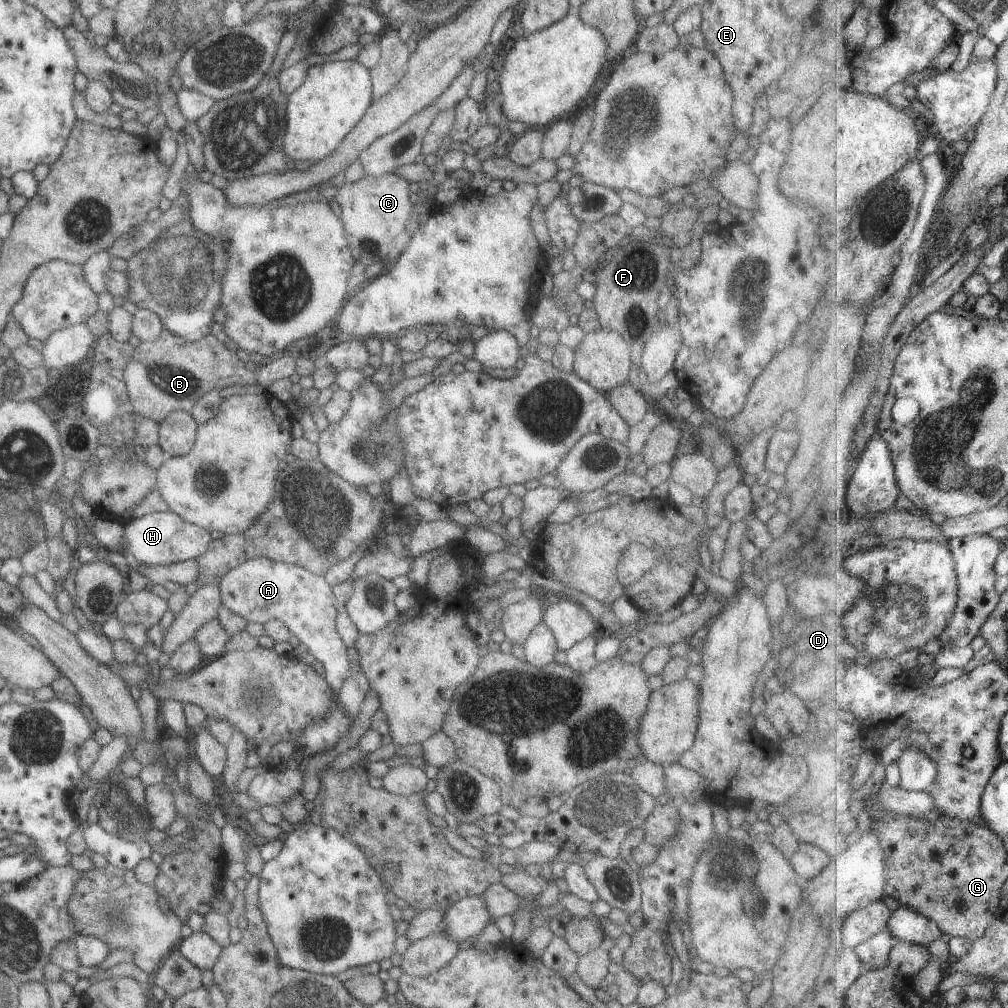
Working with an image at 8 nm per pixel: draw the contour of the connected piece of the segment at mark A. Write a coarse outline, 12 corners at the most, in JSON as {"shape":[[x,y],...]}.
{"shape":[[263,557],[218,578],[220,604],[280,620],[336,692],[349,676],[323,575]]}

